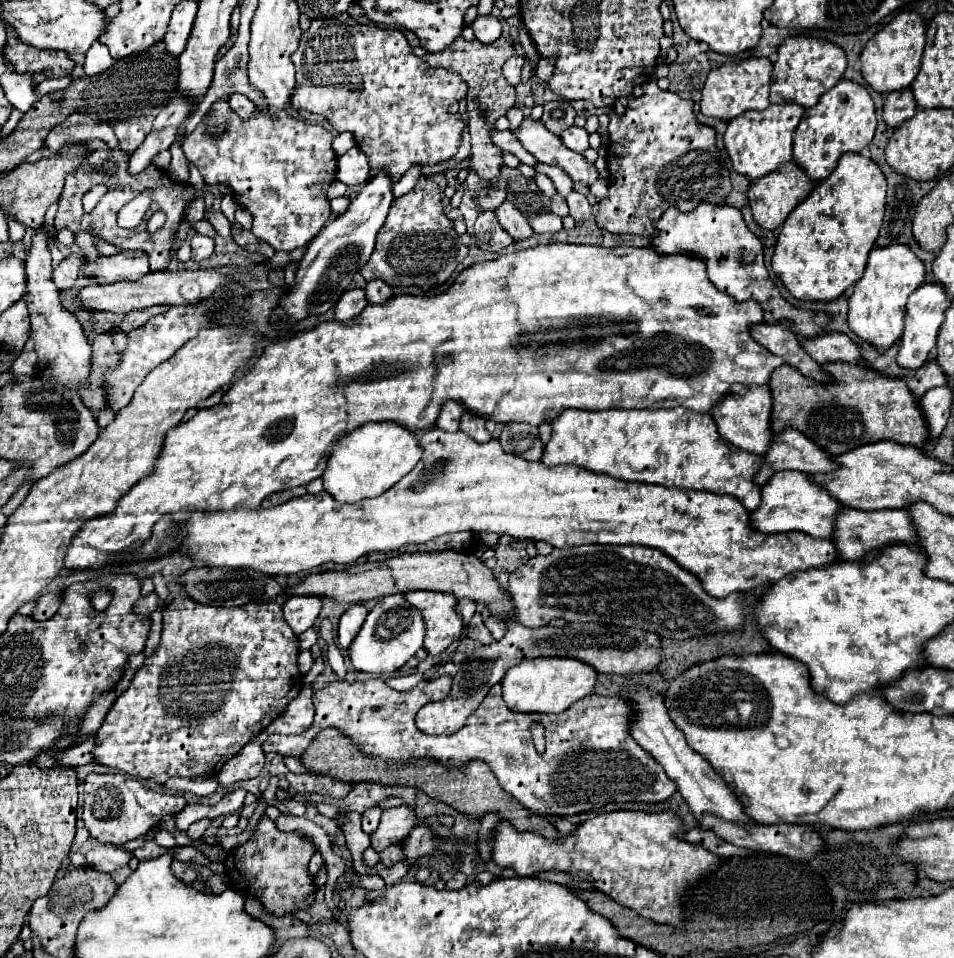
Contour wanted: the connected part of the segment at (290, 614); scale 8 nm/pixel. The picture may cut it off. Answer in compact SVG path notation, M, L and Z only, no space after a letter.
M296 595L284 603L284 619L288 621L288 625L296 635L302 635L316 623L320 609L322 609L320 597Z

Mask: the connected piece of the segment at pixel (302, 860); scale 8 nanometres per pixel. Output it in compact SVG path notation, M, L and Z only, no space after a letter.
M262 815L254 837L248 843L228 851L224 861L226 879L232 889L258 897L264 911L274 917L296 913L308 909L316 899L316 883L308 871L308 863L314 853L314 843L310 843L310 839L306 839L302 833L278 831L274 821Z

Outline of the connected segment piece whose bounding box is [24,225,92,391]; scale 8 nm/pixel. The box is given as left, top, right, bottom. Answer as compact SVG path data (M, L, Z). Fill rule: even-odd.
M42 225L34 237L32 247L28 251L28 257L24 261L26 265L26 293L24 301L32 319L32 333L30 339L24 345L24 351L38 353L40 371L44 381L60 383L72 391L78 391L80 383L88 383L90 377L90 343L82 331L82 325L78 319L66 311L58 299L58 287L52 281L52 257L48 251L48 241L52 239L52 233L46 225Z

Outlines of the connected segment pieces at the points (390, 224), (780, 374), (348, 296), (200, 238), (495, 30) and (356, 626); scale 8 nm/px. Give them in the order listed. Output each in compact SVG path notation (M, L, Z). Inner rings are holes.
M420 177L412 191L394 199L376 239L374 253L360 271L366 281L382 279L392 287L420 287L424 291L446 283L458 263L468 255L468 247L460 241L460 235L454 231L442 207L440 189L430 177Z
M824 363L824 373L828 375L826 381L814 381L810 377L800 375L796 369L782 365L778 371L772 371L768 387L772 387L772 417L770 417L770 429L774 433L782 429L798 429L802 435L812 439L820 449L828 451L830 455L840 455L846 451L856 449L864 443L874 443L882 439L892 439L902 445L914 445L922 447L924 439L928 439L926 423L922 417L920 407L914 403L912 393L908 387L904 387L902 379L894 379L890 375L882 375L878 371L872 371L866 365L854 365L854 363Z
M348 289L340 301L336 303L334 311L336 311L336 319L338 321L348 321L354 319L356 315L360 315L360 311L368 305L364 289Z
M196 233L192 239L190 239L190 245L192 245L192 261L206 261L212 253L214 253L214 241L206 235L200 235Z
M494 15L476 17L476 21L472 23L472 31L480 43L490 45L502 35L502 23Z
M352 605L344 611L344 615L340 617L340 623L338 623L338 643L340 643L342 649L350 647L352 639L360 631L366 615L368 615L366 605Z

